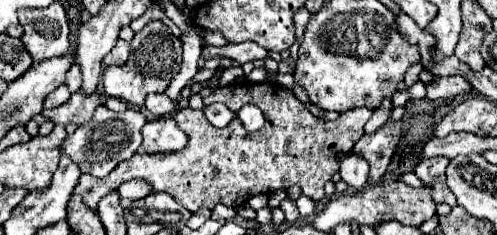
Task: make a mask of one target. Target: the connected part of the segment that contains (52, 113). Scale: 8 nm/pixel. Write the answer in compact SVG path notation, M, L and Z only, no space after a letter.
M79 88L75 94L71 94L71 98L53 108L53 110L43 110L43 116L47 116L49 120L53 120L55 124L69 124L69 122L75 122L75 124L85 124L97 106L101 106L105 102L105 94L101 92L93 92L93 94L85 94L83 88Z

